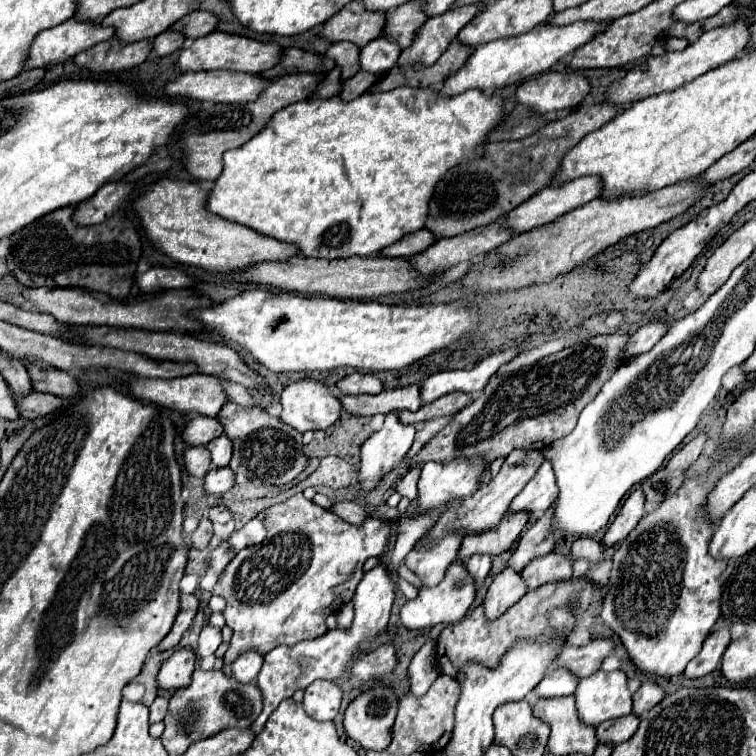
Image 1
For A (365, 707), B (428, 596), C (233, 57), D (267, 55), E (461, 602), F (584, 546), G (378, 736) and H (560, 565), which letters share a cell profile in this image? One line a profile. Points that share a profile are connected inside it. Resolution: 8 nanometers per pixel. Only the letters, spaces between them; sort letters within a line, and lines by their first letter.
A G
B E
C D
F
H

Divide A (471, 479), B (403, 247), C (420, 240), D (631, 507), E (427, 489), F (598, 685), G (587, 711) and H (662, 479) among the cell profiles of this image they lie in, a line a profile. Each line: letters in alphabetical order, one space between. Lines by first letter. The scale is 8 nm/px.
A E
B C
D
F G
H

